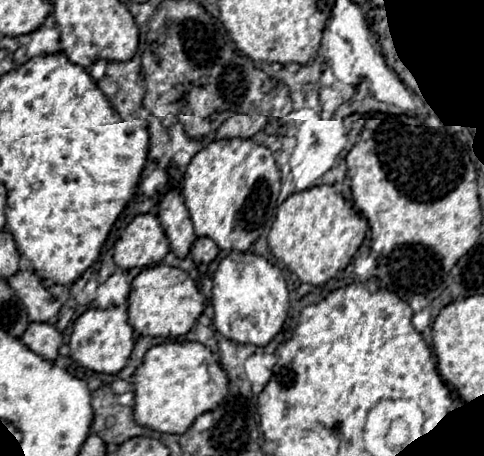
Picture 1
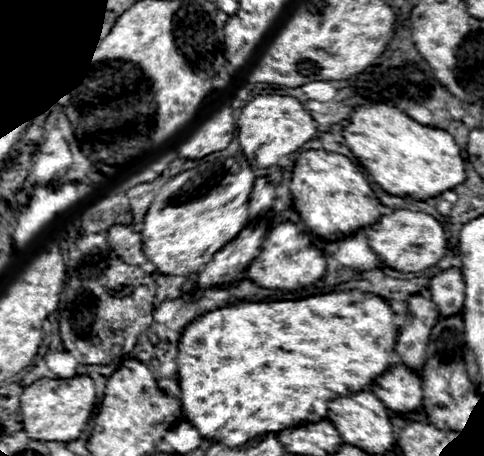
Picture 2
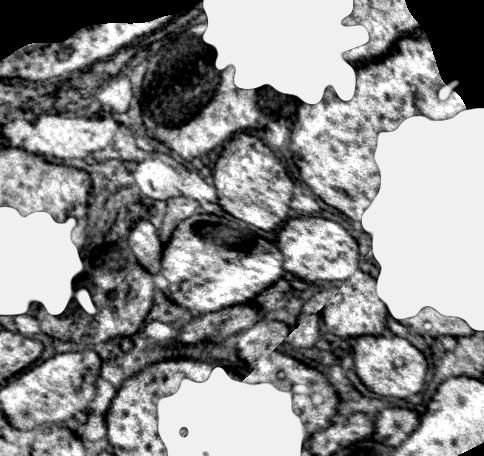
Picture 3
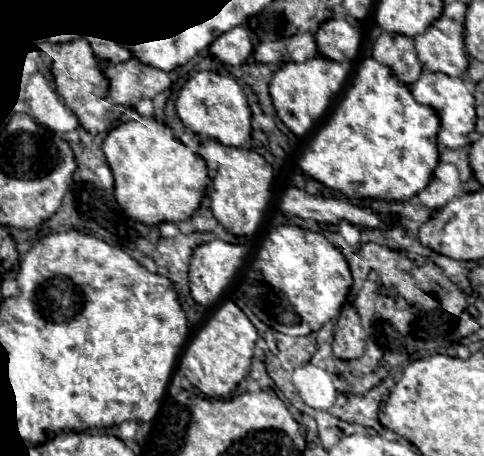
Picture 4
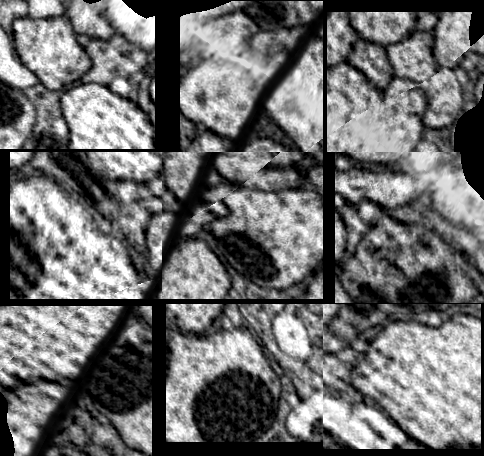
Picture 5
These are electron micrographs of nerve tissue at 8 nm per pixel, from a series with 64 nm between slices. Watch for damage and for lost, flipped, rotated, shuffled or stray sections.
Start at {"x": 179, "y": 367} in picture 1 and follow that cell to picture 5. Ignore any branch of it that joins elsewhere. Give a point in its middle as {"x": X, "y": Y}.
{"x": 111, "y": 136}

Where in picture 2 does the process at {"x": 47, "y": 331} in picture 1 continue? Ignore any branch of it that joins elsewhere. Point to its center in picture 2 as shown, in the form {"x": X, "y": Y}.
{"x": 446, "y": 287}

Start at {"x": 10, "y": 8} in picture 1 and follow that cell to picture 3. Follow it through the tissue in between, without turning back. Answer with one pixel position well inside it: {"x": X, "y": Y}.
{"x": 58, "y": 455}

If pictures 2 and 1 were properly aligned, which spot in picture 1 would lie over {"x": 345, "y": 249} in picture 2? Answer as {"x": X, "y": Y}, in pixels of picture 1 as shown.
{"x": 122, "y": 283}

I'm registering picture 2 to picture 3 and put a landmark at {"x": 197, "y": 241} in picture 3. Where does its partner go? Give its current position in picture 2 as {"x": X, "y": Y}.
{"x": 169, "y": 213}

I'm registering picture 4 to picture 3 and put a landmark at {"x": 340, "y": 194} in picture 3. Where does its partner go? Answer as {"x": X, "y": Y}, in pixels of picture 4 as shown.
{"x": 166, "y": 322}

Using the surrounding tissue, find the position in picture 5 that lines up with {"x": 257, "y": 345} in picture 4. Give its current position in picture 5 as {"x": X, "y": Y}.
{"x": 227, "y": 292}

